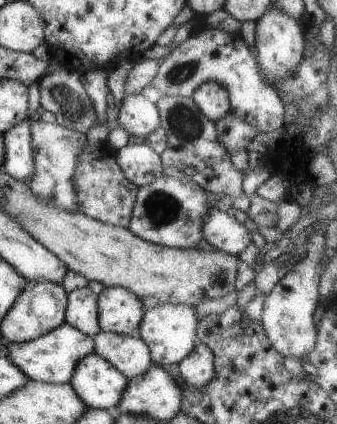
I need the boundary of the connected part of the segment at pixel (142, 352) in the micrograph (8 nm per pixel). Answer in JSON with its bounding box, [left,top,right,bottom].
[94,332,154,379]

